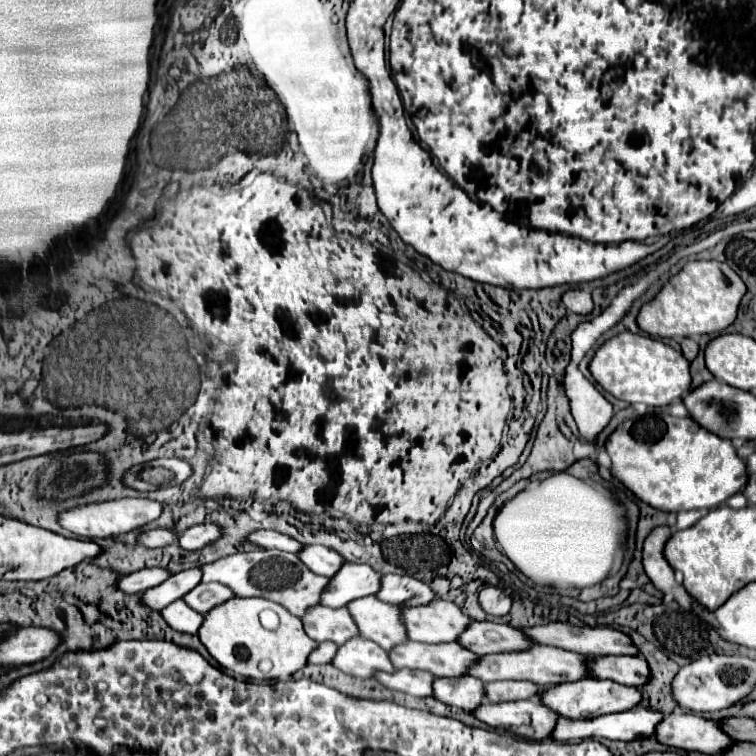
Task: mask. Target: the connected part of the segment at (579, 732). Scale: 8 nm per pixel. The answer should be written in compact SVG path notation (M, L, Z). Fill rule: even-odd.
M633 707L631 711L601 715L593 719L569 719L559 717L551 731L553 741L581 741L581 739L619 739L633 741L639 737L653 737L655 723L663 719L657 711L643 711Z

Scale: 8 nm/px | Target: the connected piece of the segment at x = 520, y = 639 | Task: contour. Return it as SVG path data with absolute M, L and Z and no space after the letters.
M471 621L469 627L459 635L457 643L475 655L519 651L523 647L531 647L531 641L519 629L491 621Z

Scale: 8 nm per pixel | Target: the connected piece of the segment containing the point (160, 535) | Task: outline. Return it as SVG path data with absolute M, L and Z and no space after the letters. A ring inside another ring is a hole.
M151 529L137 535L137 543L143 547L165 547L169 543L175 543L177 535L167 529Z

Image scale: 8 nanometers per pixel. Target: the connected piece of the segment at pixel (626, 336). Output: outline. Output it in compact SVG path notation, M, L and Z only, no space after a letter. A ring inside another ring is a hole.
M623 331L609 341L605 341L593 355L589 371L595 381L613 397L627 403L645 403L645 405L669 405L673 399L681 399L691 385L689 361L683 359L683 353L663 345L661 341L649 335L635 335Z

